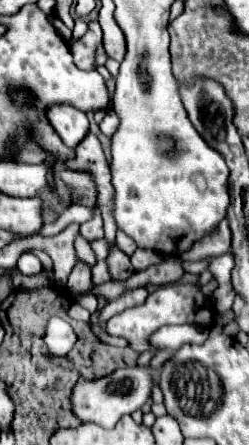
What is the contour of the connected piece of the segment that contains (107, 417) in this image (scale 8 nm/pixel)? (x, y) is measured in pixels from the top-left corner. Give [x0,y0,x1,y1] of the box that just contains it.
[70,367,152,429]

